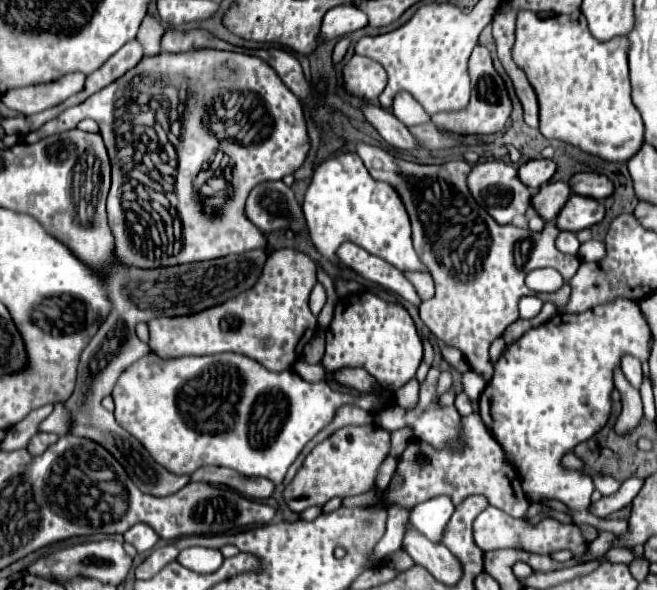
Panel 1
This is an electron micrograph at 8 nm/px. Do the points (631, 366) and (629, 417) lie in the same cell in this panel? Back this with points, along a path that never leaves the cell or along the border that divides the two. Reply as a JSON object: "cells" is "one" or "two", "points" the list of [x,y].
{"cells":"two","points":[[620,368],[622,369],[622,372],[625,374],[626,380],[629,380],[629,383],[633,385],[635,389],[639,390]]}

